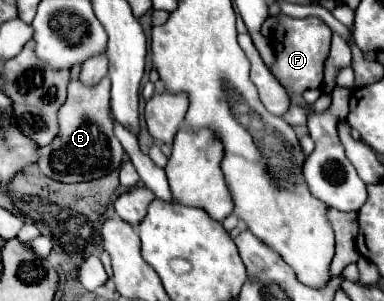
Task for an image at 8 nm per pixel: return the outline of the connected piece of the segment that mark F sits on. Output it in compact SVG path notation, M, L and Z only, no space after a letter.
M281 16L279 26L269 38L269 44L275 52L275 64L273 64L273 76L287 88L291 88L295 94L303 94L305 90L321 88L323 86L323 64L329 54L331 46L331 30L329 26L317 18L289 18Z

